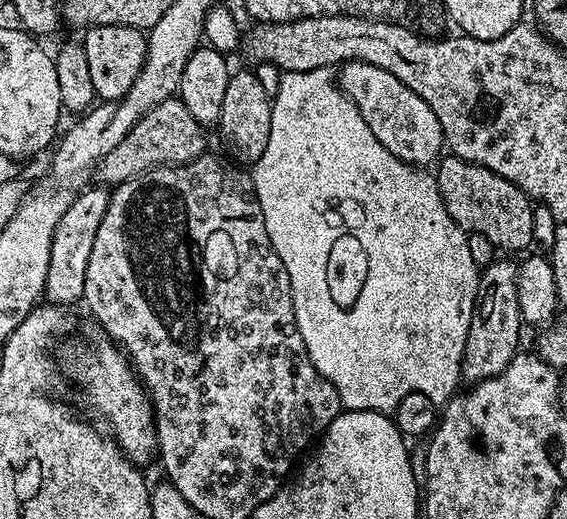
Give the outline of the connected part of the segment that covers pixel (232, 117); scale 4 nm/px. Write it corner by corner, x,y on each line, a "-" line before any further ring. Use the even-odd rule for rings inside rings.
237,69
230,75
223,95
223,112
215,127
219,140
234,163
252,166
263,156
271,130
272,97
262,80
249,70

